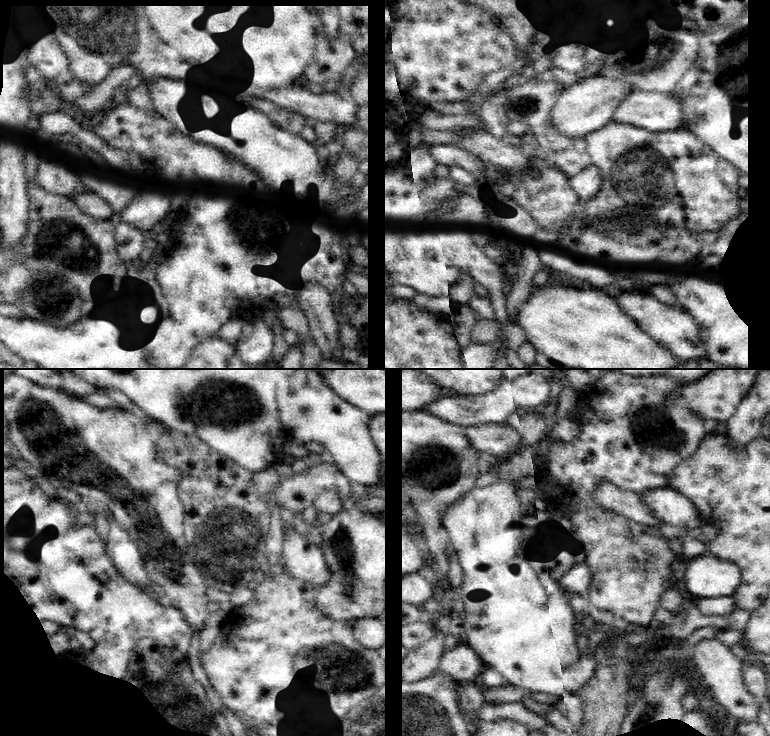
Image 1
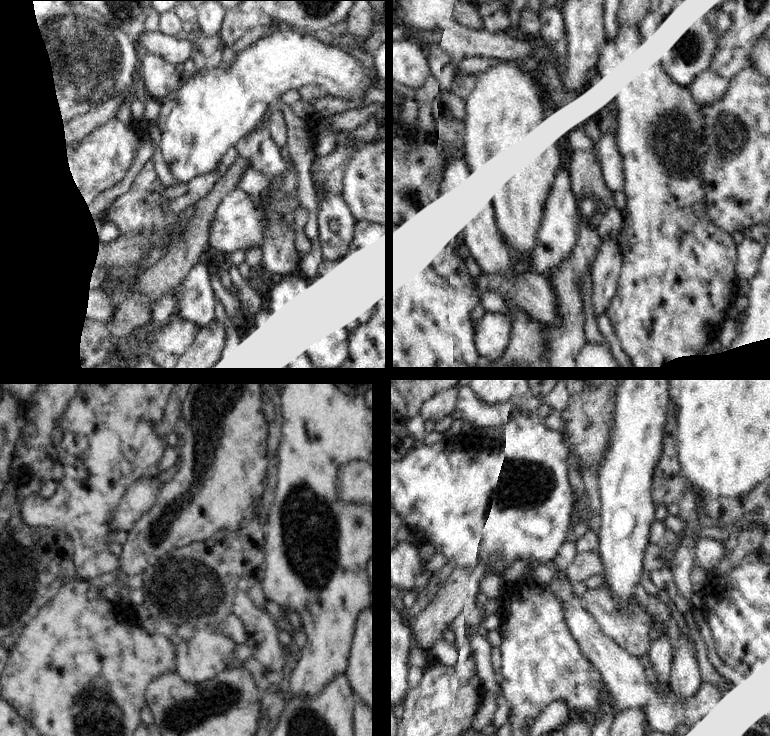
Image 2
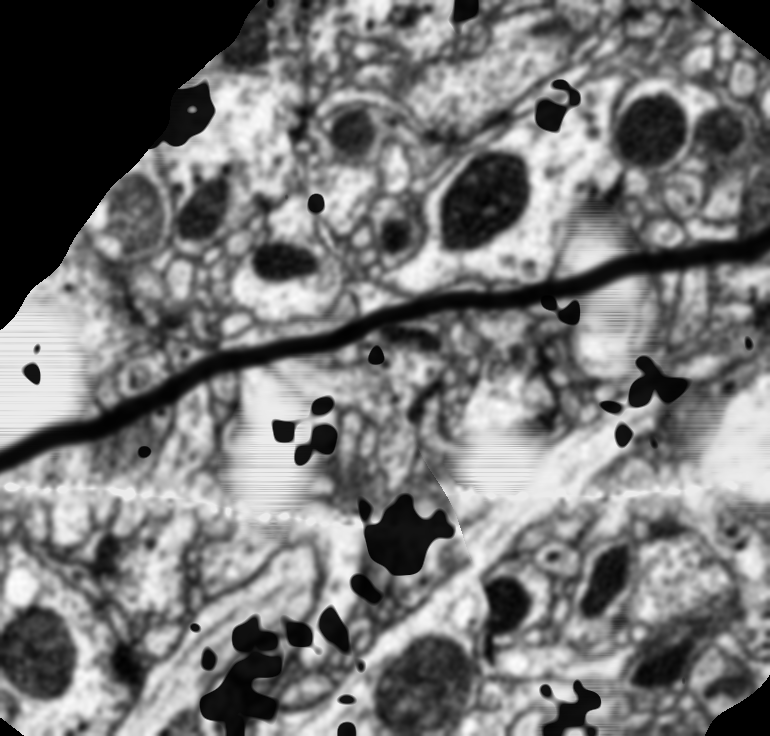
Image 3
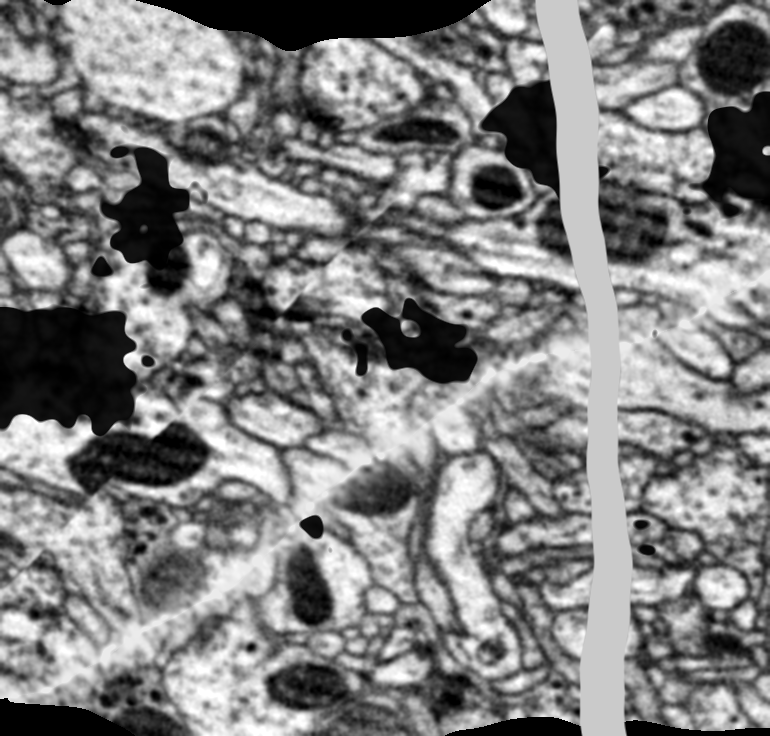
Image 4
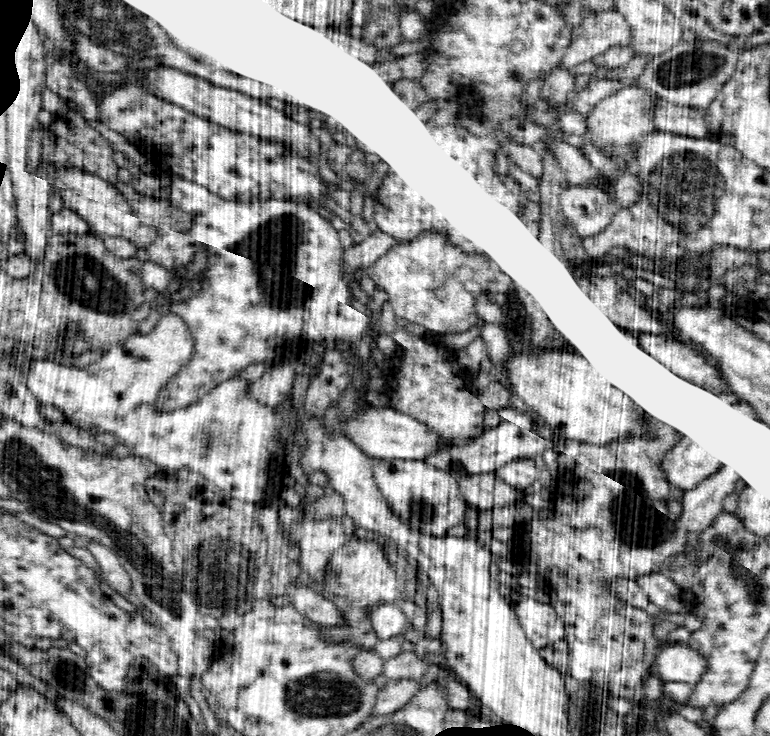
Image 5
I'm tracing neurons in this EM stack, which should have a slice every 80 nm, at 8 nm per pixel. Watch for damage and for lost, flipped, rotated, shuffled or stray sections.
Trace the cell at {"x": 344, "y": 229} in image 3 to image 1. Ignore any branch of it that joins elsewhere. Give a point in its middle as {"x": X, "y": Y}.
{"x": 301, "y": 560}

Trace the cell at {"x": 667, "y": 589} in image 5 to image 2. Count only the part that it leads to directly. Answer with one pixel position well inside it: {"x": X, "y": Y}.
{"x": 335, "y": 222}

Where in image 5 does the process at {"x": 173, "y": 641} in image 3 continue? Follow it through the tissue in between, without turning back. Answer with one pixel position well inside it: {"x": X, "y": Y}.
{"x": 758, "y": 514}

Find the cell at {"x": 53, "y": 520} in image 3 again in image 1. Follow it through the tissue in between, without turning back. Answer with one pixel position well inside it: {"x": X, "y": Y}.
{"x": 705, "y": 577}

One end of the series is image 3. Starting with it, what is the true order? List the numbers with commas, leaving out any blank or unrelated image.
3, 4, 2, 1, 5

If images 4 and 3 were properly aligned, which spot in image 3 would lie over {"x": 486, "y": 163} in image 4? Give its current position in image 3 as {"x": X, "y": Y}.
{"x": 524, "y": 612}

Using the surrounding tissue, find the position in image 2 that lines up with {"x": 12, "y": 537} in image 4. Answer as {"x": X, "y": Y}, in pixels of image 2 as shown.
{"x": 214, "y": 440}

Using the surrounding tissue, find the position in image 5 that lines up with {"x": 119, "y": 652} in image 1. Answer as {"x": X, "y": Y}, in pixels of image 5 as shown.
{"x": 116, "y": 667}

